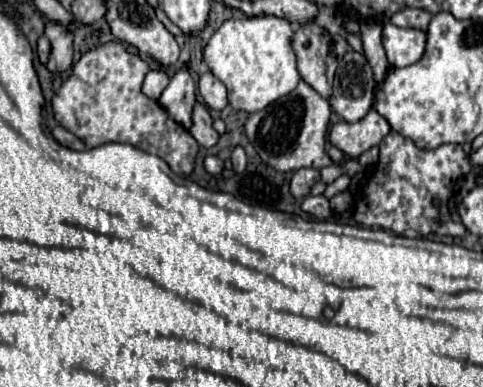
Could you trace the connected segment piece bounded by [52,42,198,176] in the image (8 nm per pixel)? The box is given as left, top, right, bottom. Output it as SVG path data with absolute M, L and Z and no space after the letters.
M108 42L86 52L72 68L72 76L62 84L52 100L54 118L72 134L76 134L86 148L96 148L108 142L128 142L154 146L174 174L188 176L194 170L198 142L188 130L168 118L164 108L142 94L142 80L148 64L134 54L128 54L120 42Z

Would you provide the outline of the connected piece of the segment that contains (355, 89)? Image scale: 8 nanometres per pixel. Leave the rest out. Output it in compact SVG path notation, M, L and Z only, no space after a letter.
M348 50L336 70L330 98L332 110L336 110L336 114L346 122L358 122L370 112L374 104L374 90L376 80L372 66L364 54Z

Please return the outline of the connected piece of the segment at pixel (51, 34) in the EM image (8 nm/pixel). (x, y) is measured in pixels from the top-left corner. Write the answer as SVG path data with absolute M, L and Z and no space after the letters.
M54 22L46 24L46 36L52 42L52 54L50 62L46 64L50 72L66 72L72 68L72 40L74 34L64 30L62 26L56 26Z

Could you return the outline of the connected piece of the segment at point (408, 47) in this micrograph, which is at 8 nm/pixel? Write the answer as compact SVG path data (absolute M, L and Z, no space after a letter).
M386 22L382 32L382 44L390 66L412 66L426 52L426 32L416 28L398 28Z

